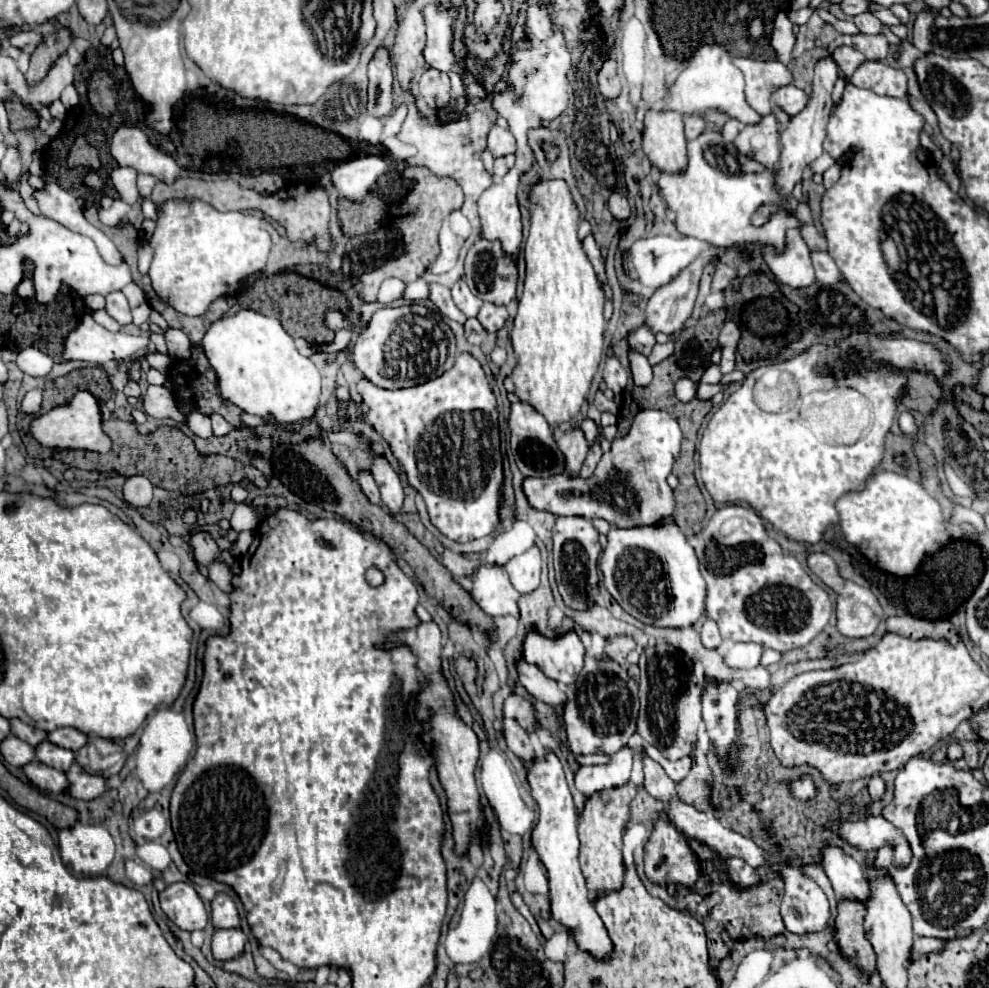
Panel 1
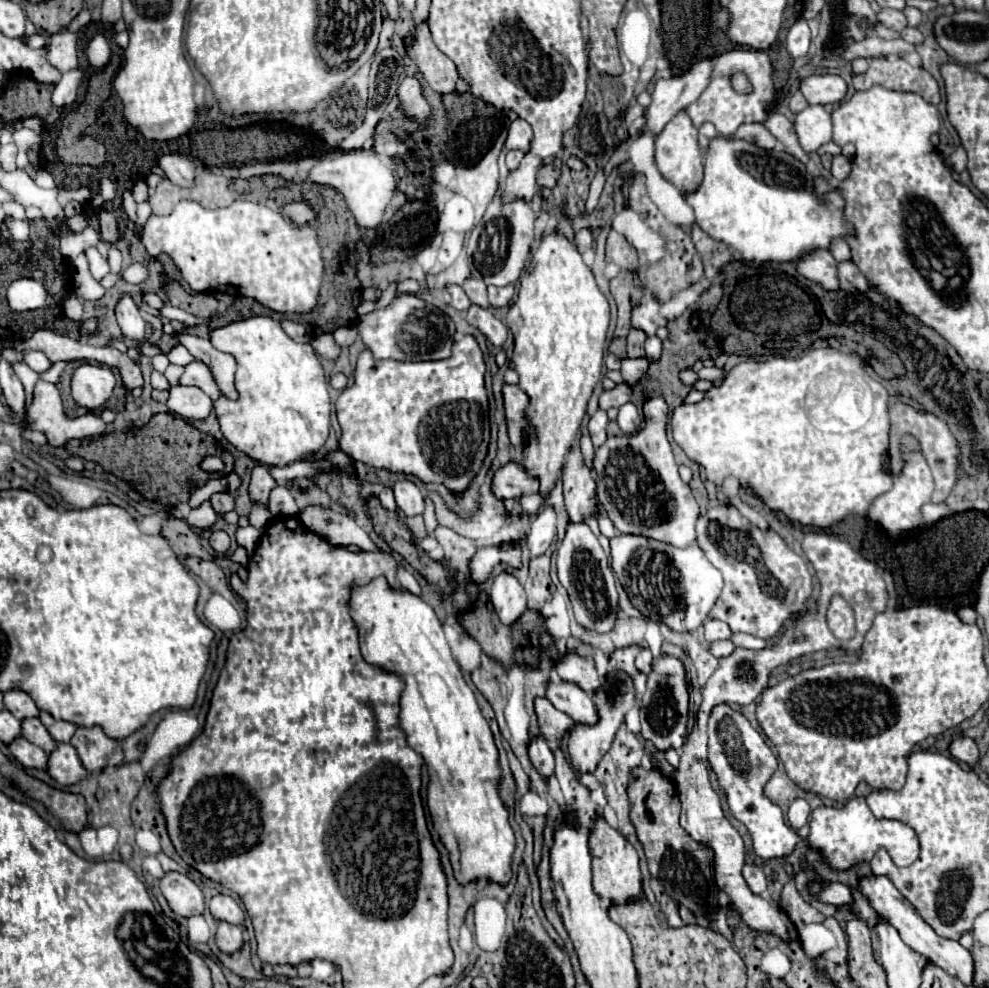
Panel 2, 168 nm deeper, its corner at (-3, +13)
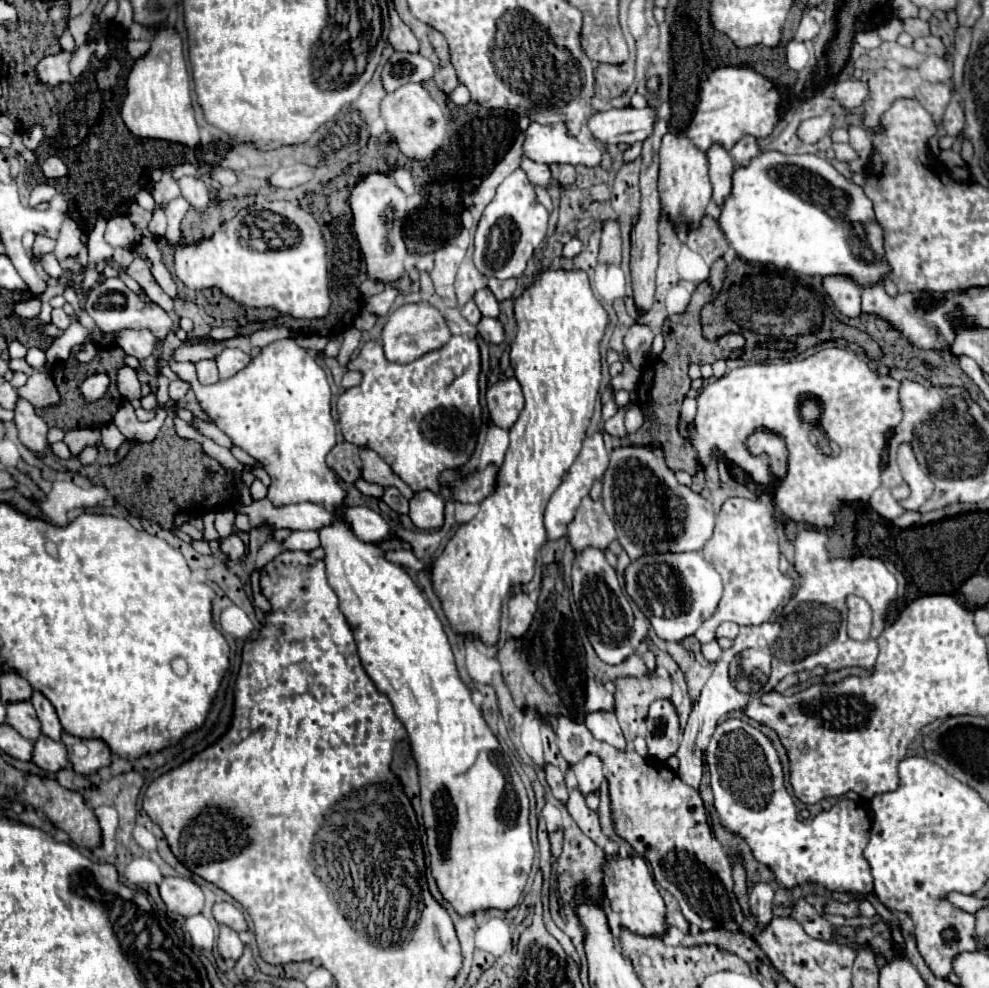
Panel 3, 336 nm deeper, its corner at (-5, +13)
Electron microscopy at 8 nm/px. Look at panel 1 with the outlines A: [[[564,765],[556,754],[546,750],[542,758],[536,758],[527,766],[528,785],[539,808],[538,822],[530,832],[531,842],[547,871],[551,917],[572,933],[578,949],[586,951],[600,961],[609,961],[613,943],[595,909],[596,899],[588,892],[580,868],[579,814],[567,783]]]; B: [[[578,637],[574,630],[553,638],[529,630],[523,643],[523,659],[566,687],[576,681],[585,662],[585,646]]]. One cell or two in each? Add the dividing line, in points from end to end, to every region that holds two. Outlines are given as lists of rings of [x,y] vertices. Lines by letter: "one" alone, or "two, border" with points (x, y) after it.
A: one
B: one

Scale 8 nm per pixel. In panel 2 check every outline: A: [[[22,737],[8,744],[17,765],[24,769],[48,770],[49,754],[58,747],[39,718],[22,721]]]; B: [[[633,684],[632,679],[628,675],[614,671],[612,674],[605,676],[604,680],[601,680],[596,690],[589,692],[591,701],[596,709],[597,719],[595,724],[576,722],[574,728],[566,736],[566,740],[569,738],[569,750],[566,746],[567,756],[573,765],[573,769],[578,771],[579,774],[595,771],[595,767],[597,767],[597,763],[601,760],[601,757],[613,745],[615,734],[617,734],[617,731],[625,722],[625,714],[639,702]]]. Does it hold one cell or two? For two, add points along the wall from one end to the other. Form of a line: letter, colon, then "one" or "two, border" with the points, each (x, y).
A: two, border (22, 737), (38, 745), (48, 755)
B: one

